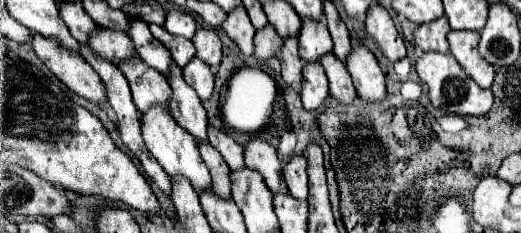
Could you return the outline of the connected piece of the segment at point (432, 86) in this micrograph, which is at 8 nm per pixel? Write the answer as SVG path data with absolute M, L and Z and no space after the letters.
M423 53L417 59L417 75L419 79L429 87L429 99L433 107L455 113L455 115L485 115L493 105L493 93L489 89L481 89L471 77L465 75L465 71L459 67L455 57L451 53Z

